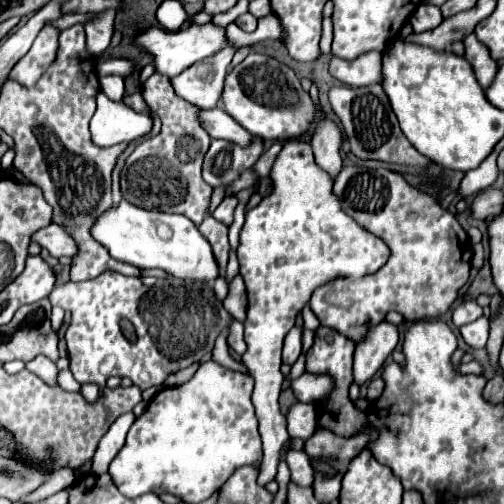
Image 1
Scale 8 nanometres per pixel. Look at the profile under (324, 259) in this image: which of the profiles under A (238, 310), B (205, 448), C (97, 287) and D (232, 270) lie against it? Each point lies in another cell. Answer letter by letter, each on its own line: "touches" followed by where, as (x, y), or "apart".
A: touches (246, 297)
B: touches (257, 419)
C: touches (243, 340)
D: touches (238, 260)

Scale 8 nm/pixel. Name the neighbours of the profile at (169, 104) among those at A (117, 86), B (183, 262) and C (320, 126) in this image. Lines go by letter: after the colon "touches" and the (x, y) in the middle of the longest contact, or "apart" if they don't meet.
A: apart
B: touches (161, 211)
C: apart

